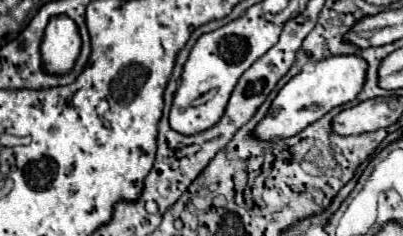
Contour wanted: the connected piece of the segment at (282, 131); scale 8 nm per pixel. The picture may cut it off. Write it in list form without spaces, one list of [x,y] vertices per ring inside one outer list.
[[[331,56],[331,58],[325,58],[325,60],[317,62],[311,70],[303,68],[297,76],[293,76],[279,90],[279,94],[275,96],[269,112],[255,126],[251,136],[255,140],[273,142],[275,138],[285,140],[285,138],[291,138],[291,136],[299,134],[309,124],[313,124],[315,120],[325,116],[331,108],[355,100],[357,94],[361,92],[363,82],[365,82],[365,70],[367,70],[367,64],[359,56]]]

